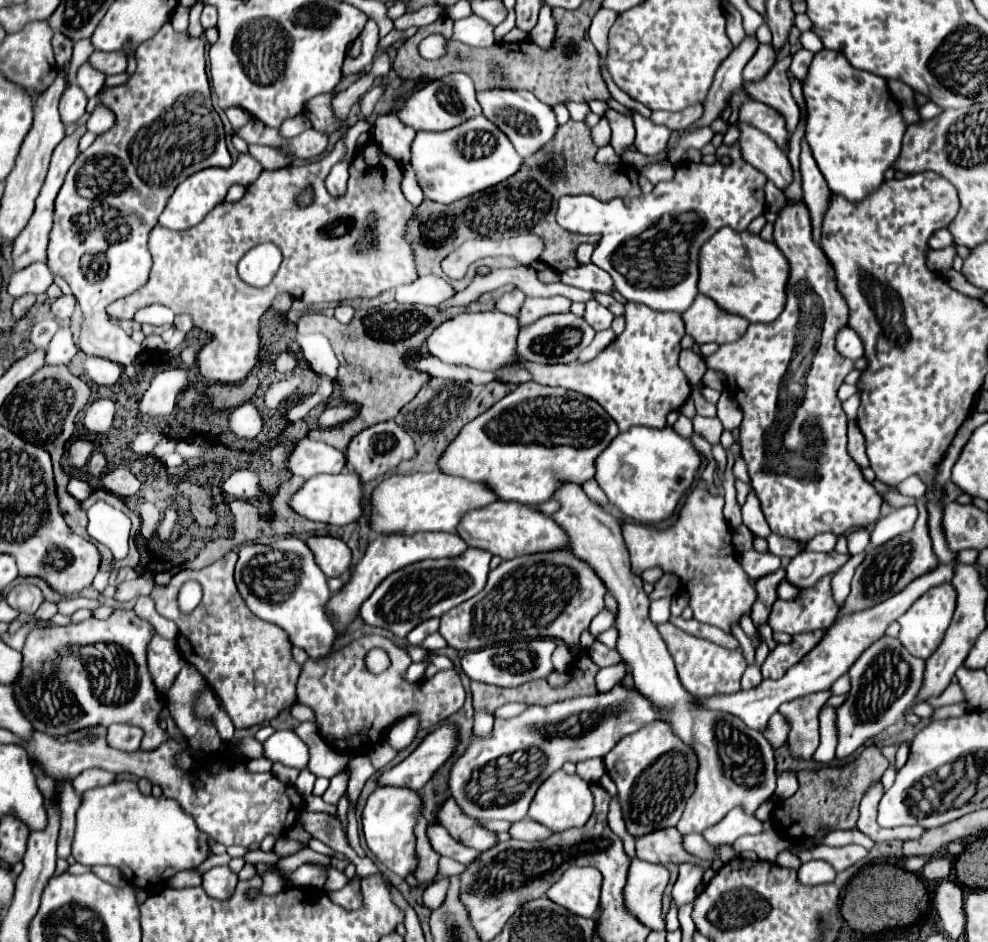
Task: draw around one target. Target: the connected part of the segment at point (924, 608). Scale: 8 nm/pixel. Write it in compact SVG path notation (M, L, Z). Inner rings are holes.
M942 584L938 588L930 588L922 598L918 598L914 602L914 606L910 606L910 610L898 618L902 630L900 630L900 640L906 646L906 650L922 660L930 658L934 654L934 650L940 646L946 628L950 626L952 614L956 608L956 590L952 584Z

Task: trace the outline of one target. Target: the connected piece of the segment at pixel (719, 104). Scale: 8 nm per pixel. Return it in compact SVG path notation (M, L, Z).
M744 38L744 42L730 54L730 58L726 58L726 64L718 68L710 94L704 102L704 116L692 126L710 126L710 122L720 116L728 98L738 90L738 86L742 86L744 82L742 70L746 62L750 62L750 58L754 56L756 48L758 48L756 38Z

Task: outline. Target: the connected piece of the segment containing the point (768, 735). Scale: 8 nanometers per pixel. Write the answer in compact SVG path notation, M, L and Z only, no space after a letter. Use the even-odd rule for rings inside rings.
M774 714L766 726L766 730L762 730L764 738L770 742L770 746L774 750L778 750L784 742L786 742L786 736L788 736L788 726L784 722L784 718L780 714Z

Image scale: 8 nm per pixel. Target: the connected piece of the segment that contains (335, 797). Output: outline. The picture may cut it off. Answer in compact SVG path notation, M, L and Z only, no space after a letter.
M342 772L342 774L338 774L338 776L334 776L332 780L330 780L330 786L328 786L328 790L324 792L324 802L328 802L328 804L338 804L338 800L342 798L342 794L346 792L346 782L348 782L348 776L346 776L346 772Z

